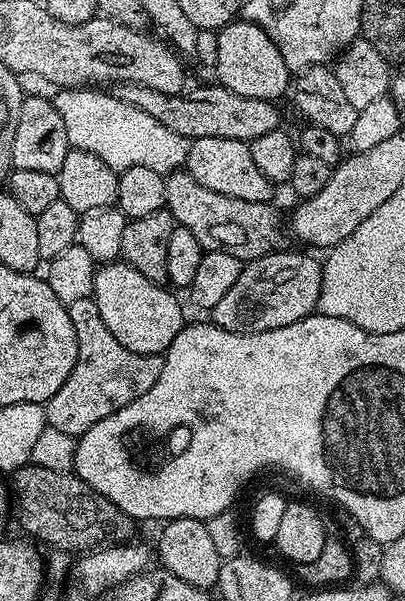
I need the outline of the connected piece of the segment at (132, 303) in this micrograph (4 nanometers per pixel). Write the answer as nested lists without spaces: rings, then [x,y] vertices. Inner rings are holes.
[[[103,263],[95,271],[95,292],[97,311],[105,319],[105,327],[113,331],[113,339],[129,351],[157,357],[166,353],[168,347],[183,330],[185,318],[176,294],[160,282],[145,279],[141,271],[126,263]]]

